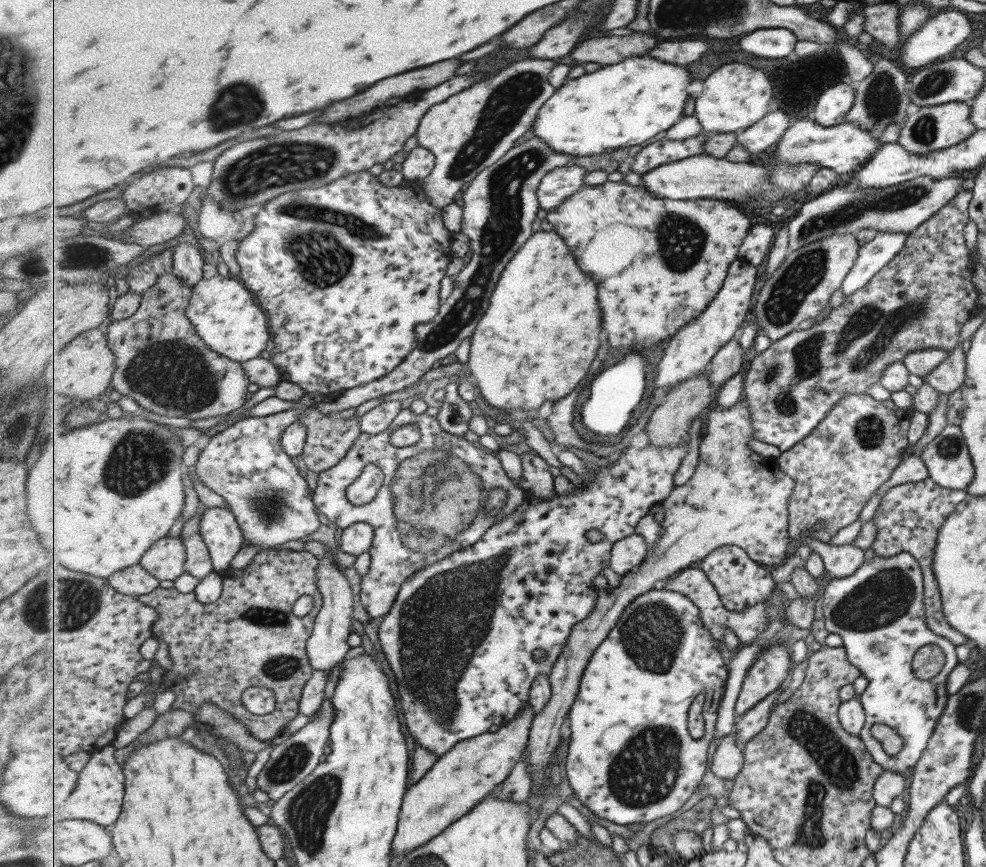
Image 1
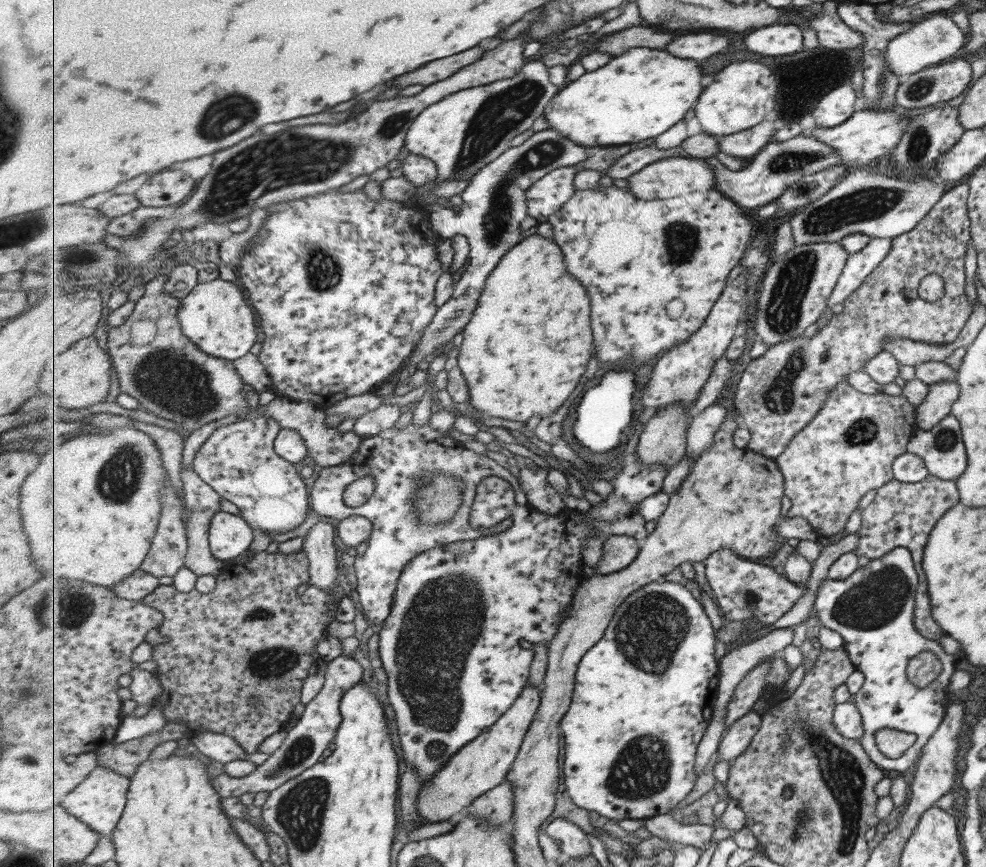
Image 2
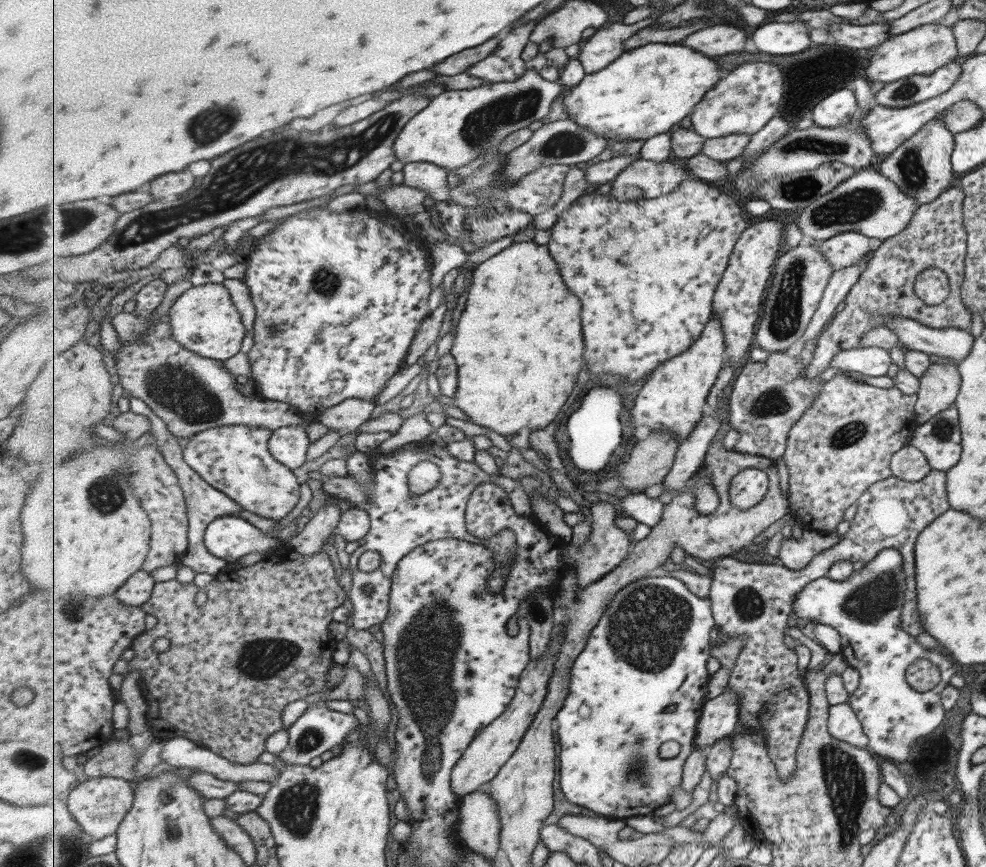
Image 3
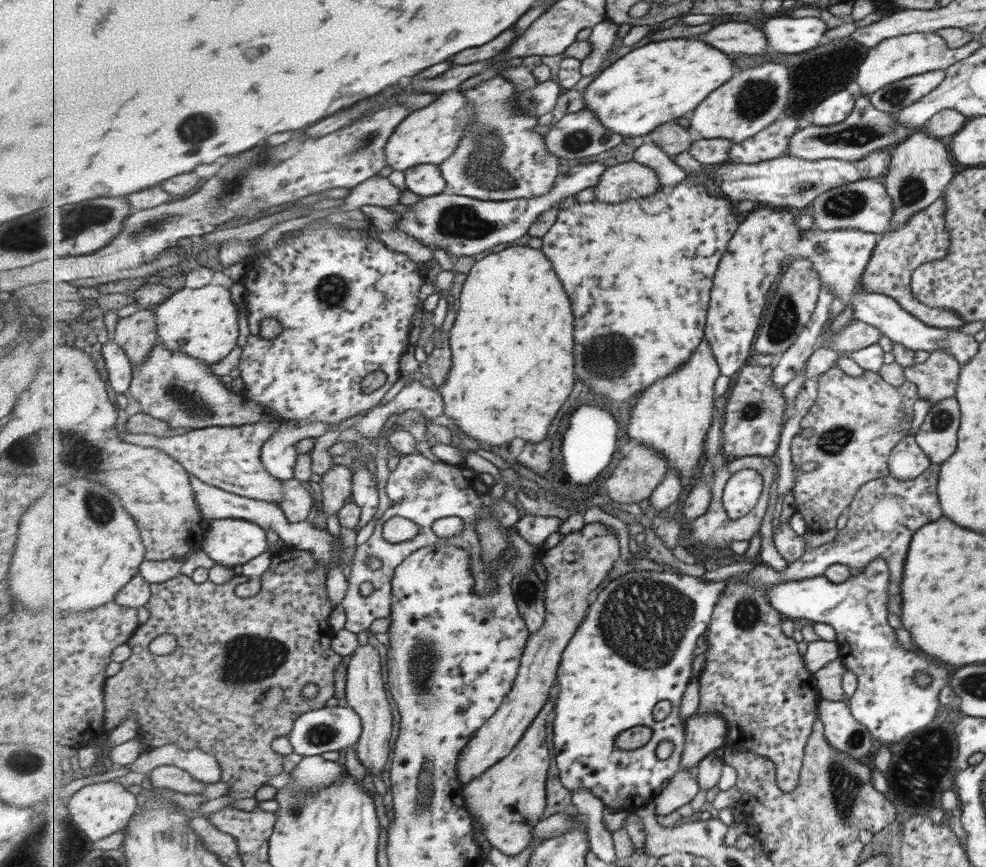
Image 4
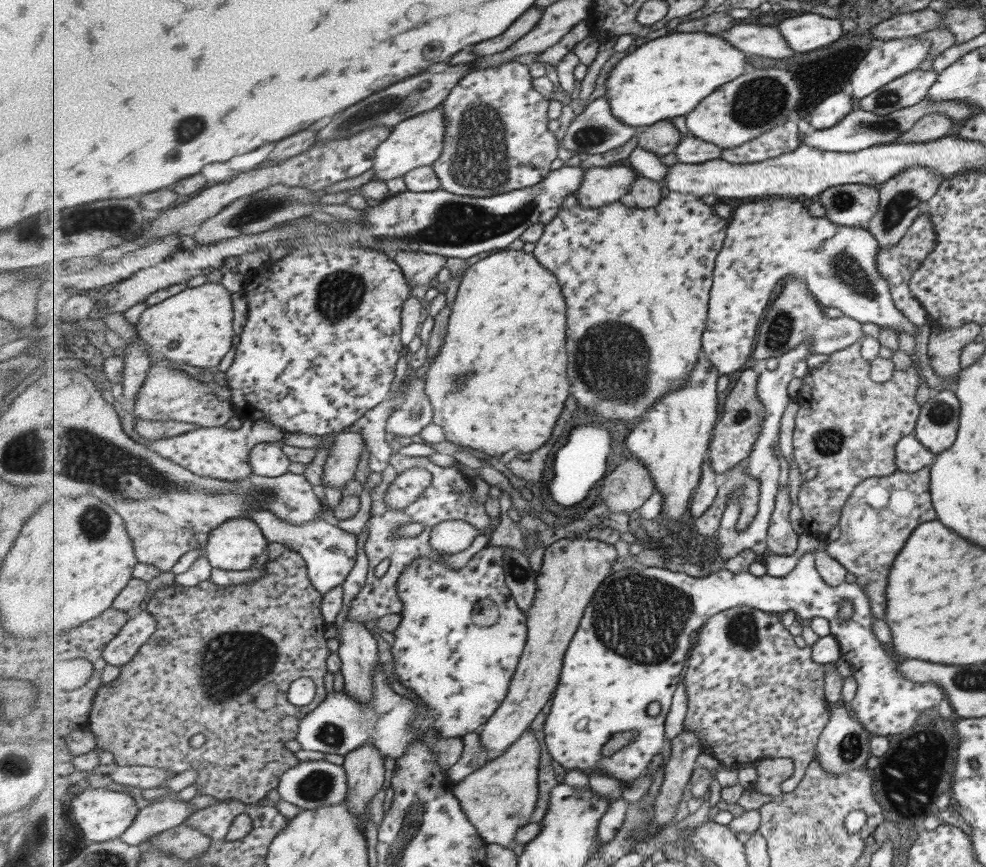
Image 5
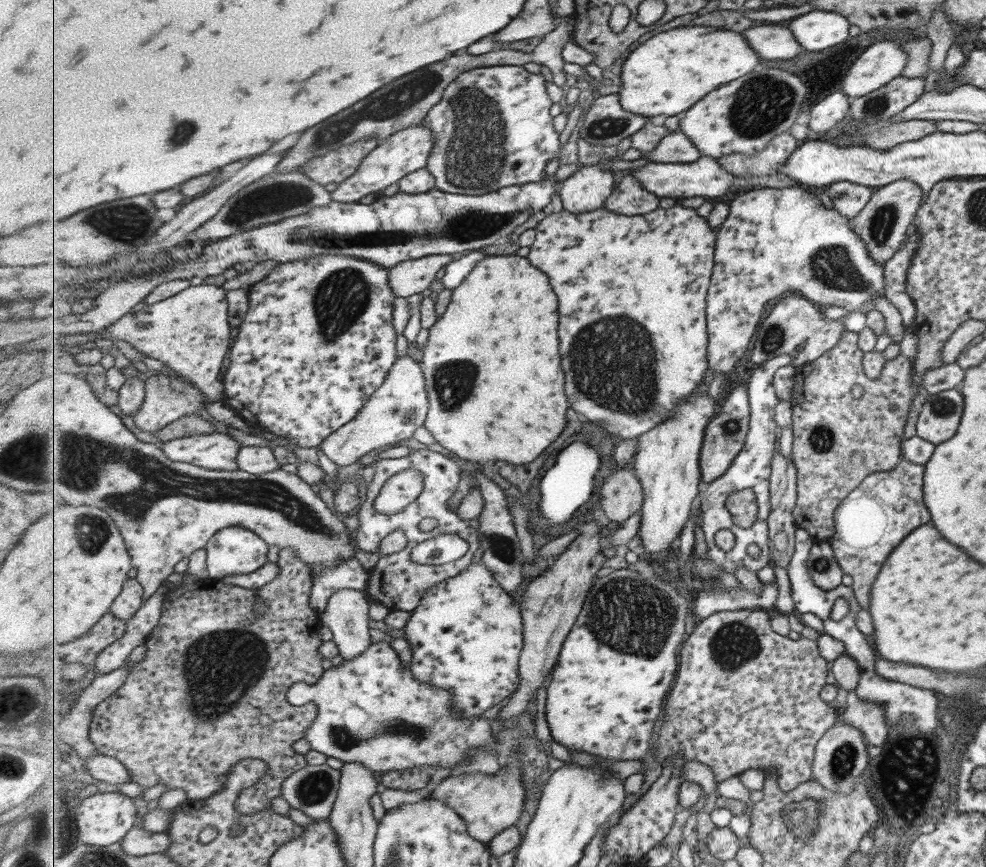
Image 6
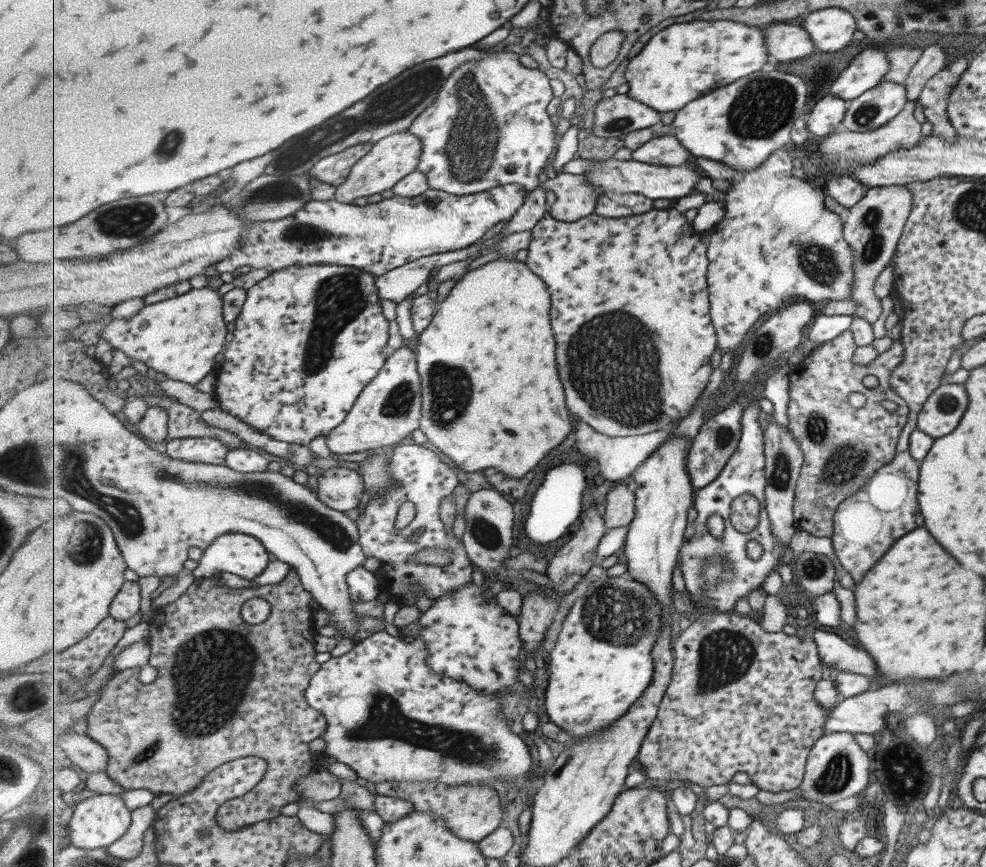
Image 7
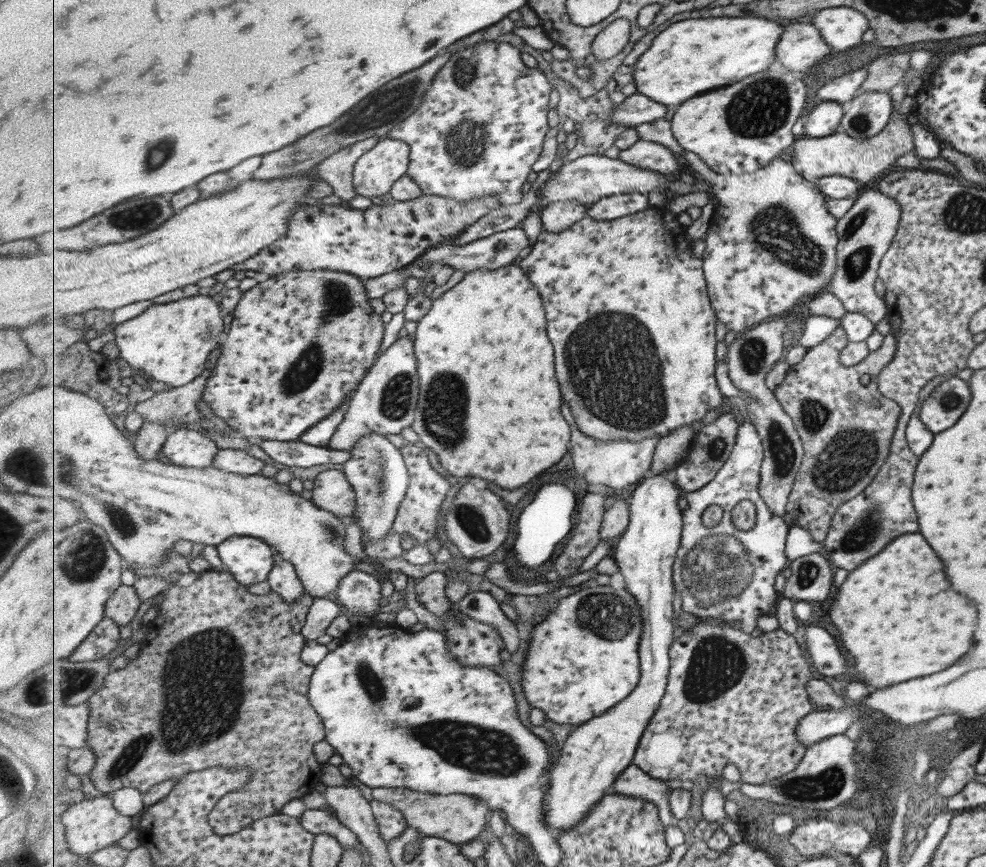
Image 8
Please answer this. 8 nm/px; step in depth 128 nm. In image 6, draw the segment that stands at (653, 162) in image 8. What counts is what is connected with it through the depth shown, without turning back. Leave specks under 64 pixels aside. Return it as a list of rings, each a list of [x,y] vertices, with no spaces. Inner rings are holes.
[[[678,130],[670,132],[653,152],[645,152],[642,162],[690,163],[703,158],[703,151],[695,146],[689,135]]]

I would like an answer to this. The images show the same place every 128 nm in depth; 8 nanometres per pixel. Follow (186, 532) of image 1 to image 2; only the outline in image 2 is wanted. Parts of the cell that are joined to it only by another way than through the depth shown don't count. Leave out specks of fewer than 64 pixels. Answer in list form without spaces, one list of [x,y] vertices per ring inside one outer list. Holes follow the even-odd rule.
[[[185,462],[180,464],[180,478],[183,482],[184,498],[186,500],[185,515],[183,518],[186,523],[187,534],[189,538],[189,549],[185,566],[198,576],[208,576],[213,574],[219,576],[221,572],[229,566],[229,563],[223,560],[217,560],[210,549],[210,526],[211,519],[221,510],[219,502],[222,496],[212,486],[209,486],[194,470],[187,468]]]

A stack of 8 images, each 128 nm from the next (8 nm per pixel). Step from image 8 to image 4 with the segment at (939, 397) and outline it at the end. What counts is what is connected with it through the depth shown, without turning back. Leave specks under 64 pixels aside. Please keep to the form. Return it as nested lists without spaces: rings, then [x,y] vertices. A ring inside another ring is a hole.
[[[954,396],[931,404],[913,438],[931,464],[943,464],[956,448],[959,408]]]

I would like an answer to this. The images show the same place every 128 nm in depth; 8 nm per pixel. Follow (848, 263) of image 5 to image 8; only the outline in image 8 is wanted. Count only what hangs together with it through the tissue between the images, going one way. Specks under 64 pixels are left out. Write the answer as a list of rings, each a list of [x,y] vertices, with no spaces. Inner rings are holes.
[[[684,151],[682,155],[675,154],[675,158],[681,170],[689,170],[698,181],[708,180],[709,192],[716,203],[704,237],[707,249],[702,259],[712,306],[728,331],[737,335],[747,333],[749,328],[755,328],[755,324],[761,324],[771,316],[783,315],[803,296],[815,296],[831,283],[838,244],[837,219],[825,210],[822,191],[817,192],[809,180],[797,174],[790,160],[776,158],[769,166],[752,173],[719,174],[698,154]],[[678,157],[683,161],[679,162]],[[725,216],[729,218],[725,220]]]

